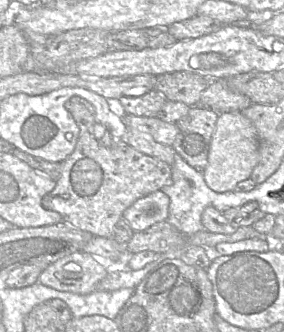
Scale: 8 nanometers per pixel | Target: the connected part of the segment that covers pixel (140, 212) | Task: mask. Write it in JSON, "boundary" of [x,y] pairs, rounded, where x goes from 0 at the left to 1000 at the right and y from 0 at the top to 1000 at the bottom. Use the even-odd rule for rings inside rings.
{"boundary":[[[570,575],[535,578],[451,623],[433,642],[461,687],[504,696],[535,678],[585,666],[595,651],[599,599]]]}

